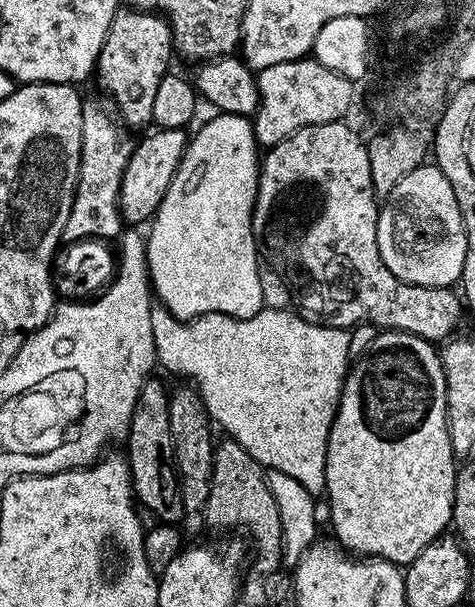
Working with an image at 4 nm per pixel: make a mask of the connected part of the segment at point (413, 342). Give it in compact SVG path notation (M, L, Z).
M386 329L378 332L371 343L363 364L354 364L345 375L345 385L341 389L341 401L337 404L337 413L333 416L333 426L329 432L329 446L325 452L325 493L330 505L330 522L333 533L350 549L350 554L364 555L369 559L390 561L398 567L408 567L416 559L419 551L437 540L450 528L453 520L453 500L455 499L455 483L457 482L458 462L453 455L449 420L447 419L447 383L441 362L438 346L432 341L423 339L403 329Z

